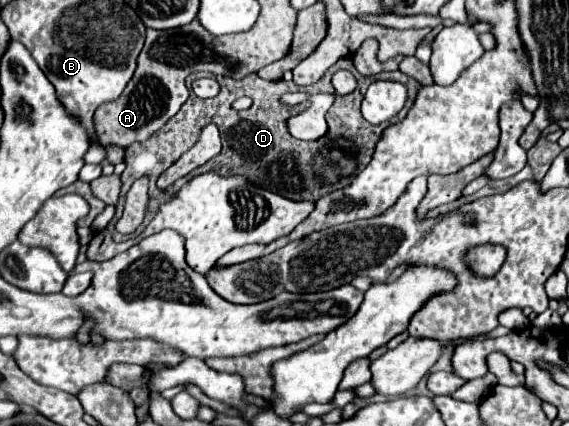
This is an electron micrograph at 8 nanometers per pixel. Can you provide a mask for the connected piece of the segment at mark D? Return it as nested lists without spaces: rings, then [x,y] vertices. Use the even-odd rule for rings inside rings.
[[[342,58],[342,60],[338,60],[325,72],[318,84],[312,84],[312,86],[310,86],[310,92],[308,92],[308,94],[334,92],[334,86],[332,86],[330,78],[340,69],[349,70],[356,76],[358,88],[356,88],[354,92],[346,94],[346,96],[336,96],[332,108],[326,112],[328,132],[326,132],[326,136],[322,136],[322,138],[318,138],[318,140],[314,140],[314,142],[296,140],[296,138],[292,138],[292,136],[288,134],[288,130],[286,130],[286,120],[294,114],[294,110],[292,110],[292,106],[282,104],[282,96],[284,96],[286,92],[300,92],[300,86],[294,84],[294,82],[284,82],[284,80],[268,82],[268,80],[262,80],[258,74],[250,74],[248,78],[242,78],[242,80],[232,80],[232,78],[216,76],[216,80],[218,80],[218,84],[220,84],[220,92],[218,92],[216,98],[200,100],[198,96],[190,94],[190,98],[182,104],[180,112],[178,112],[176,116],[172,116],[172,118],[166,122],[164,128],[156,130],[156,134],[152,134],[152,138],[148,138],[148,140],[144,140],[144,142],[134,142],[132,146],[126,148],[126,160],[124,160],[124,162],[126,162],[126,170],[122,172],[122,192],[120,192],[120,200],[118,200],[118,204],[116,204],[116,216],[114,216],[112,222],[108,224],[108,230],[110,230],[110,234],[114,236],[114,240],[116,240],[116,242],[128,240],[128,236],[118,234],[118,232],[114,230],[114,224],[116,224],[116,220],[122,216],[124,198],[126,198],[126,192],[130,190],[132,182],[138,180],[138,178],[142,178],[142,176],[148,176],[148,178],[152,180],[152,188],[154,188],[154,190],[160,190],[160,188],[156,188],[158,176],[160,176],[166,168],[170,168],[170,166],[194,144],[194,140],[198,138],[202,126],[206,126],[206,124],[210,124],[210,122],[214,122],[214,124],[220,128],[220,134],[222,134],[222,152],[220,152],[216,158],[212,158],[206,166],[190,172],[188,176],[184,176],[184,178],[180,178],[178,182],[174,182],[168,190],[164,190],[164,202],[172,200],[174,194],[176,194],[176,190],[180,190],[180,186],[184,186],[184,184],[190,182],[196,174],[202,174],[202,172],[216,172],[216,174],[220,174],[220,176],[242,176],[242,178],[248,178],[248,182],[252,182],[254,186],[260,186],[260,188],[264,188],[264,190],[272,190],[272,192],[276,192],[276,194],[280,194],[280,196],[284,196],[284,198],[290,198],[290,200],[310,200],[310,202],[316,202],[318,198],[322,198],[322,196],[326,196],[326,194],[330,194],[330,192],[334,192],[334,190],[338,190],[338,188],[348,186],[348,184],[354,180],[354,176],[358,176],[358,174],[366,168],[366,164],[370,162],[372,152],[374,152],[374,146],[376,146],[376,142],[380,140],[382,130],[386,128],[386,124],[382,124],[382,126],[372,126],[372,124],[366,122],[366,120],[362,118],[362,114],[360,114],[360,102],[362,102],[362,96],[364,96],[366,88],[370,86],[370,82],[372,82],[372,80],[378,80],[378,78],[398,80],[400,84],[404,84],[404,86],[408,88],[408,102],[406,102],[406,106],[410,106],[410,104],[414,102],[414,96],[416,96],[416,92],[420,90],[420,84],[418,84],[416,80],[408,78],[406,74],[402,74],[400,70],[396,70],[396,72],[380,72],[380,74],[374,76],[374,78],[372,78],[372,76],[362,76],[362,74],[358,74],[359,72],[355,69],[352,58]],[[240,96],[252,98],[252,106],[250,106],[248,110],[234,110],[234,108],[232,108],[232,102],[234,102],[236,98],[240,98]]]

